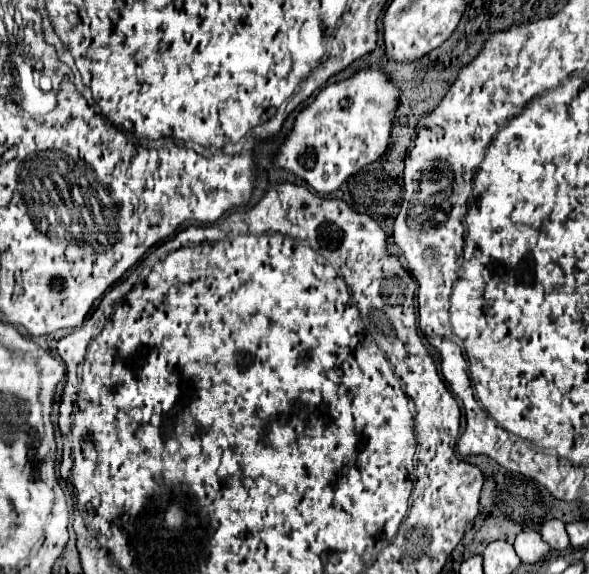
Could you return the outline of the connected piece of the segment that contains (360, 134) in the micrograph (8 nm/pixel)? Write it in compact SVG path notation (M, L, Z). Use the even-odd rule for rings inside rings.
M360 70L348 80L326 86L298 112L280 150L274 152L272 164L306 180L318 194L336 192L342 182L378 160L388 148L398 94L398 88L382 70Z

